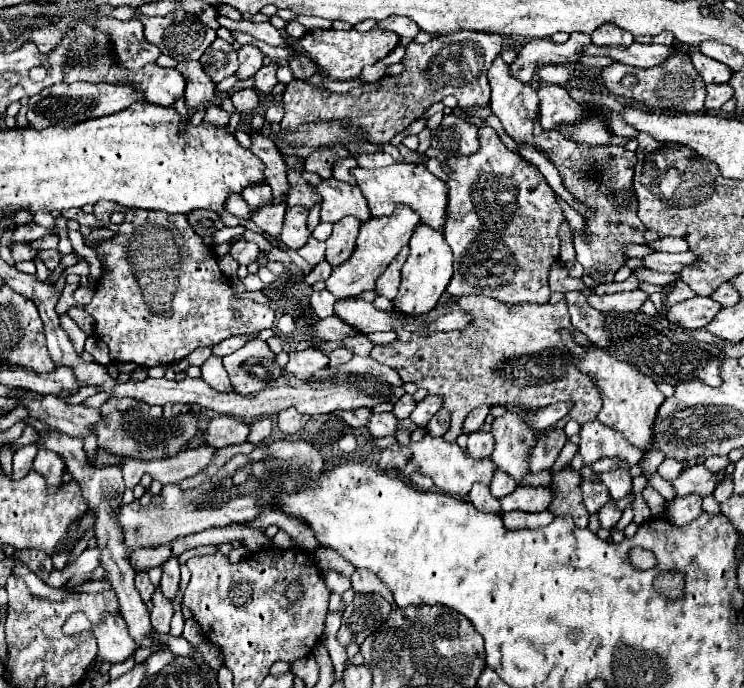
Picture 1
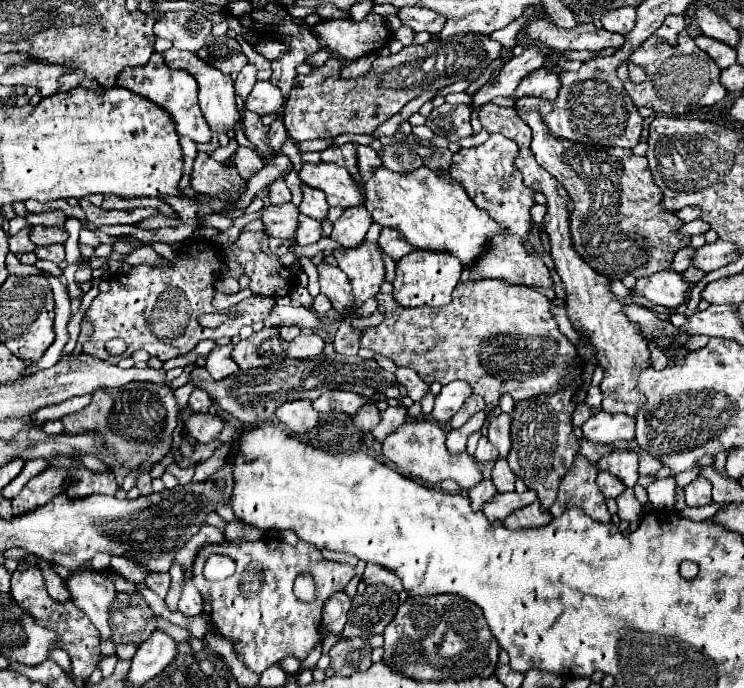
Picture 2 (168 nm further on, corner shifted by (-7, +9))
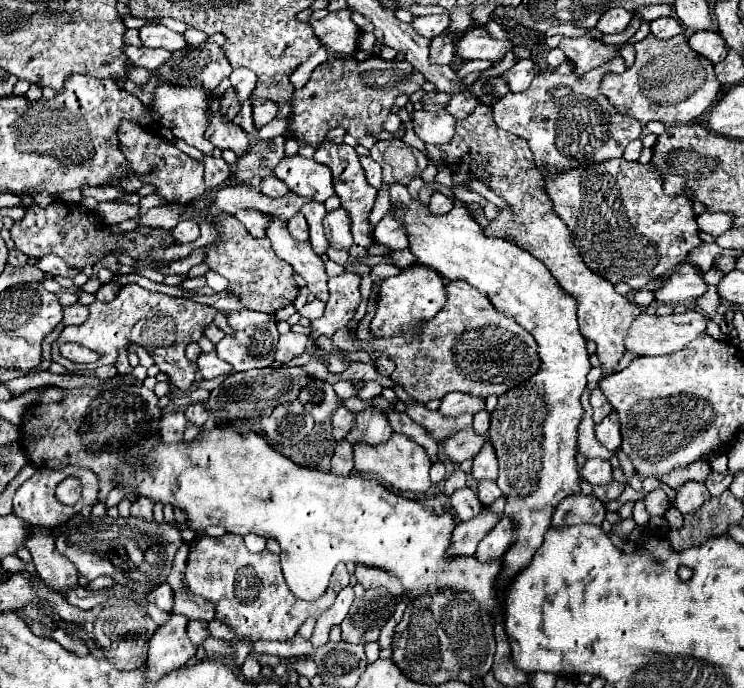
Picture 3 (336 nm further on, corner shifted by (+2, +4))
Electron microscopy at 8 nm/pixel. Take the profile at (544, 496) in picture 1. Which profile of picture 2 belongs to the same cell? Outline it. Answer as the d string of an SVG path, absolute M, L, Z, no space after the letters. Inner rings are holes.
M509 491L509 493L497 493L491 501L487 501L481 509L483 513L489 517L489 521L495 521L495 519L505 519L509 513L513 513L515 509L521 509L529 503L537 501L537 493L533 491L523 491L523 493L517 493L517 491Z

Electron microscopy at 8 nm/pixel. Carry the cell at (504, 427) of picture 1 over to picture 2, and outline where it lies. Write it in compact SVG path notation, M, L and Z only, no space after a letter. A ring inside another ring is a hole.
M501 413L491 425L489 425L489 433L487 433L487 437L489 437L489 441L495 445L495 449L499 451L499 455L503 457L503 459L507 459L507 455L509 455L509 447L511 447L511 435L509 435L509 431L511 431L511 415L509 413Z

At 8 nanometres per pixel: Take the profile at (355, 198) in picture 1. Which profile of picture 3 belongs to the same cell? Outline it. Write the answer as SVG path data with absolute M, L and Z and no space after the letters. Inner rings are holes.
M284 156L274 168L274 176L288 184L288 188L298 196L310 196L316 202L326 202L334 196L332 174L324 164L318 164L314 158Z

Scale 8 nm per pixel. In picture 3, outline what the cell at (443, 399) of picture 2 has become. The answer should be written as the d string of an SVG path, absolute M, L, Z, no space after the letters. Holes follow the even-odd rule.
M460 392L446 394L442 398L442 406L440 406L440 414L444 414L444 416L460 416L466 412L476 414L480 410L486 410L486 400L480 400L478 396L460 394Z

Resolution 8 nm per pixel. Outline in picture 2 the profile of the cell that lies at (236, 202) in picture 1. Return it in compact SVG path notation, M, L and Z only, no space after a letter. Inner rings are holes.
M197 153L191 175L191 187L201 195L221 195L223 191L241 191L245 187L235 167L221 165L207 153Z

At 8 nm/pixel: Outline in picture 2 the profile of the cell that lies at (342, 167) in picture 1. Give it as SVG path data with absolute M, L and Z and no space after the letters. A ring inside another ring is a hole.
M365 145L357 147L357 169L363 179L361 183L369 181L373 175L373 167L379 167L379 165L381 165L381 159L377 157L377 153L371 147L365 147Z

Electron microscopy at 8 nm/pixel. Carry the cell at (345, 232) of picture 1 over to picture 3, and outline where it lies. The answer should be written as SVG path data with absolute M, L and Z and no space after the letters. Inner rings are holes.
M344 208L332 210L324 216L324 230L326 238L332 248L344 248L348 250L352 246L352 234L350 234L350 216Z

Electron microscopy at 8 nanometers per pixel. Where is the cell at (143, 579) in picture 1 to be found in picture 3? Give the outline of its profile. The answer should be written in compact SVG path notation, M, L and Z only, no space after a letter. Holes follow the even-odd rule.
M166 582L160 584L154 592L150 592L146 596L146 600L152 602L152 604L156 604L164 612L172 612L172 604L174 604L174 600L172 600L172 588Z

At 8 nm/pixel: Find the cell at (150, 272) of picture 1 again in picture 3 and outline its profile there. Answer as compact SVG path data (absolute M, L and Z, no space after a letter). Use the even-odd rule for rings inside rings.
M126 284L122 286L120 294L112 302L94 302L90 304L90 318L82 326L66 326L56 342L52 342L52 360L68 370L86 370L92 364L76 364L70 360L64 360L58 352L58 348L66 342L82 344L94 352L98 352L100 360L94 362L94 366L114 364L118 358L118 348L128 346L128 342L136 342L142 348L148 350L154 364L168 376L168 382L172 388L184 392L192 386L196 380L196 364L192 364L184 350L190 342L196 342L200 336L204 336L204 326L208 326L214 320L214 314L218 310L198 304L194 300L186 298L172 298L160 292L150 292L138 284Z

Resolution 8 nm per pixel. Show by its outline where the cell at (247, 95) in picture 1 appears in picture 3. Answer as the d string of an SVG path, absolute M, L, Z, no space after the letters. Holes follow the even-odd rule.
M252 98L252 108L254 108L254 124L258 130L278 116L278 104L272 100Z

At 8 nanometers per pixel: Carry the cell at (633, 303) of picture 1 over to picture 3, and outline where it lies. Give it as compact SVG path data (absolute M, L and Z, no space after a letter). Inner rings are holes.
M680 264L676 272L654 290L656 302L660 304L678 304L702 296L708 290L704 274L696 264Z

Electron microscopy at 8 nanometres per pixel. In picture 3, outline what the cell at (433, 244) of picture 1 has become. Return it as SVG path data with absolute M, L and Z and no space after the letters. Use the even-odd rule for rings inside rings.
M410 266L404 268L398 276L390 276L380 286L380 302L376 308L376 314L370 322L370 332L380 338L392 338L394 334L420 334L422 324L432 320L444 306L446 292L444 282L438 272L422 268L422 266Z

